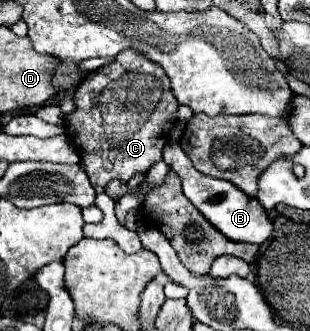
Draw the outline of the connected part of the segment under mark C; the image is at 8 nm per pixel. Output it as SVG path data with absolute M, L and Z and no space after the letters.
M124 50L110 64L90 72L82 80L82 86L74 92L74 114L66 116L64 128L86 164L90 182L104 188L114 178L128 180L136 172L148 172L154 162L162 160L162 148L168 142L168 132L176 124L176 110L178 100L170 90L170 80L162 66L142 58L142 54L134 50Z

